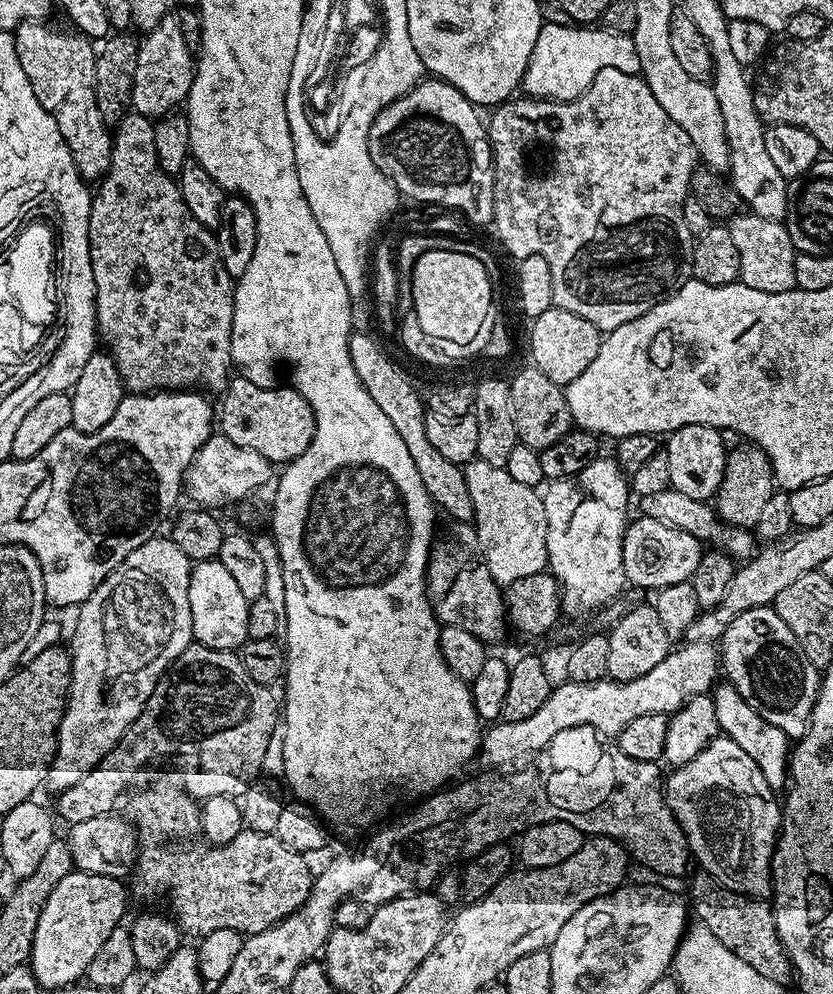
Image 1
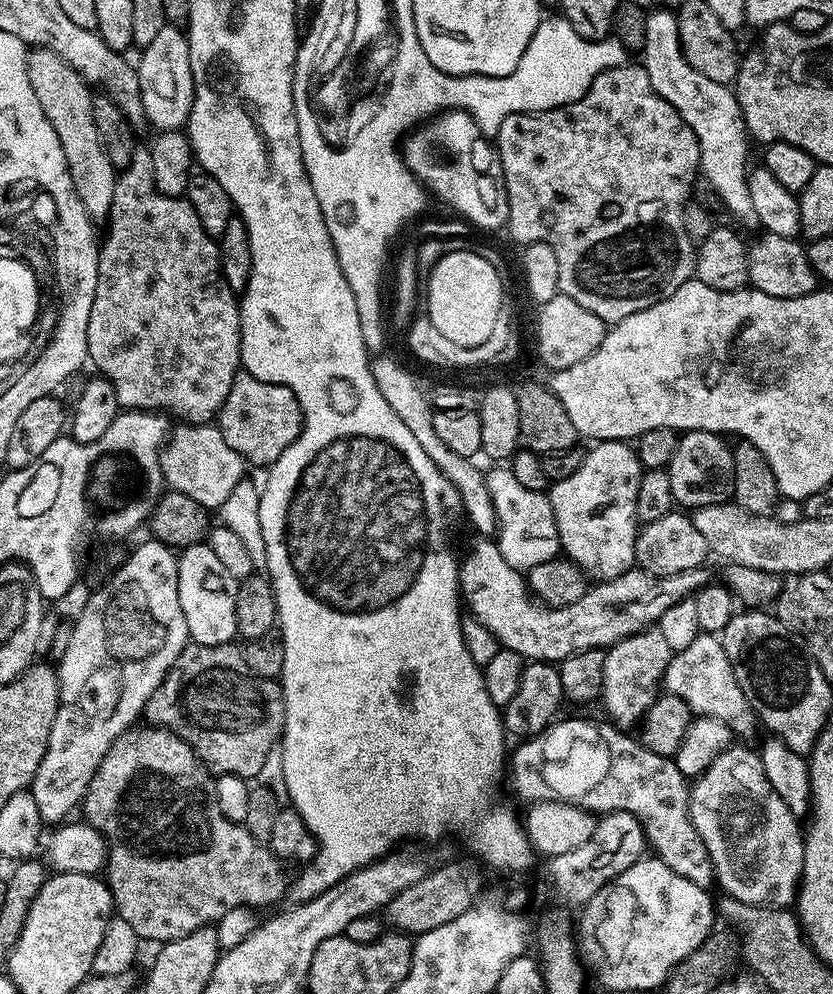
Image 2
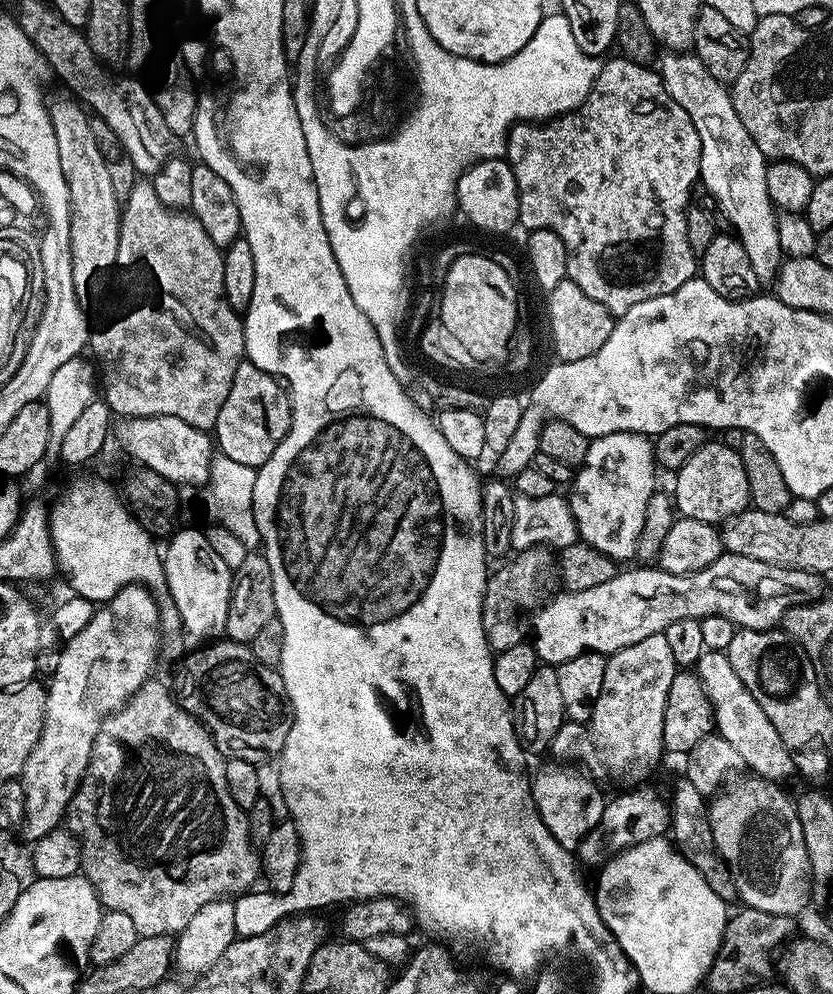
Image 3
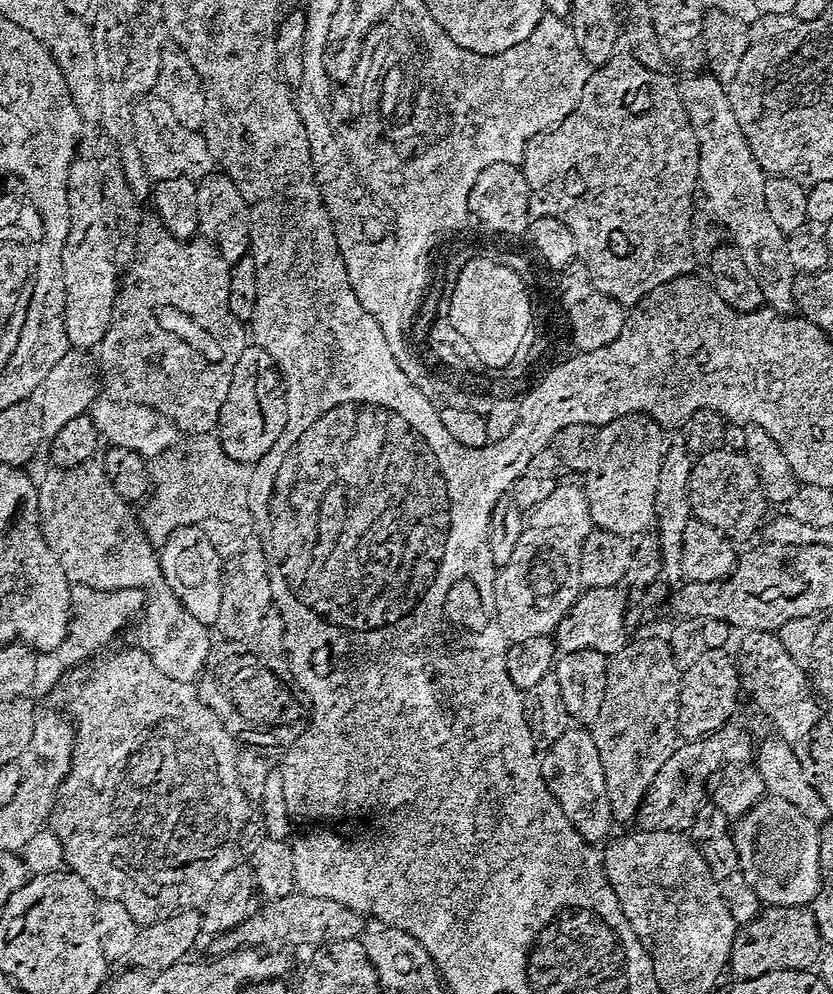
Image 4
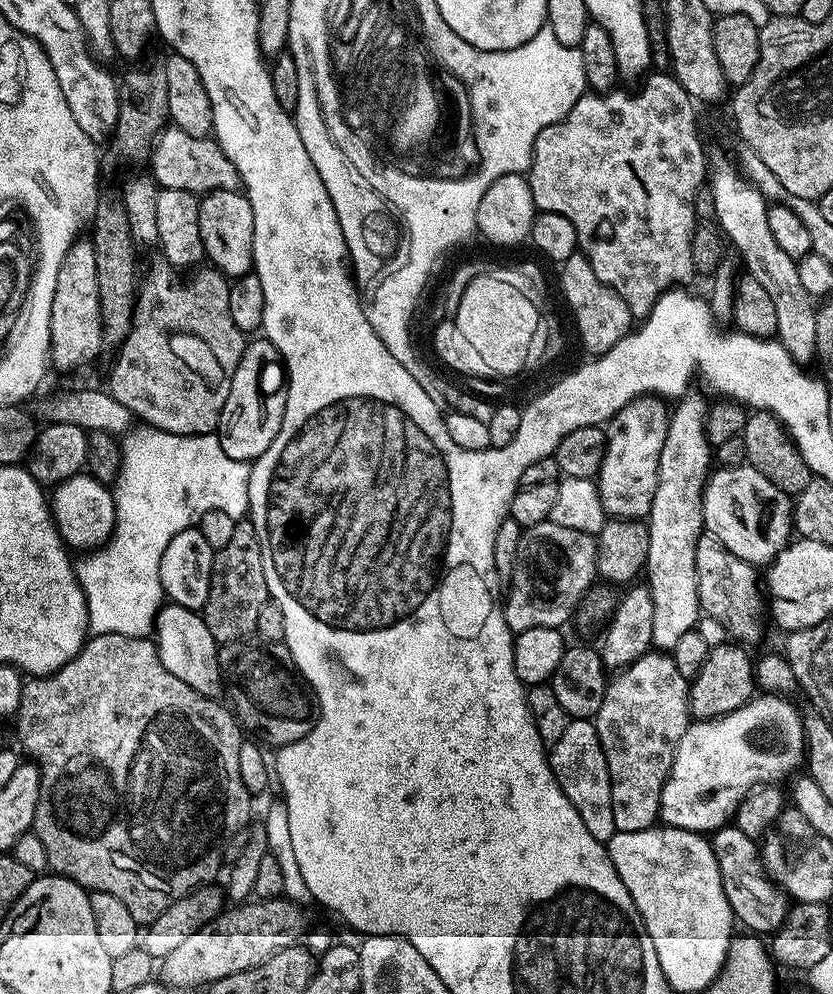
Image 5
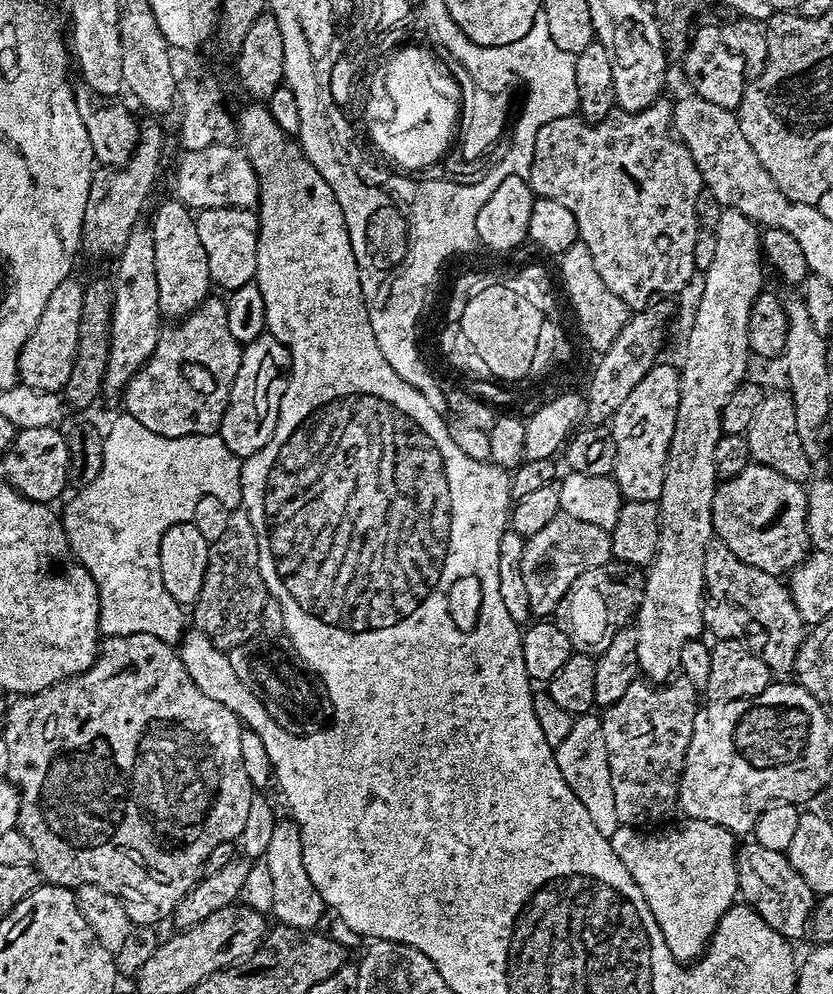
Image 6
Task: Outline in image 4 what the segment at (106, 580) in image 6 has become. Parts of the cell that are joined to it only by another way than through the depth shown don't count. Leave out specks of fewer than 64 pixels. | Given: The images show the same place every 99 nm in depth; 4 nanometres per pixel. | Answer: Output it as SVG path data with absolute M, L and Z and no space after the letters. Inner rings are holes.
M215 435L197 436L187 442L185 448L169 448L150 464L150 495L143 501L144 508L139 509L138 519L153 546L163 546L174 530L187 524L199 526L206 518L234 522L241 530L253 527L248 505L249 465L227 456ZM74 584L71 588L71 621L68 623L67 638L62 645L56 648L54 659L62 665L62 668L75 667L77 664L85 663L90 657L93 657L96 650L101 651L110 638L114 637L126 624L130 618L136 617L143 611L144 594L137 588L115 588L98 589L96 587L86 586L85 584Z

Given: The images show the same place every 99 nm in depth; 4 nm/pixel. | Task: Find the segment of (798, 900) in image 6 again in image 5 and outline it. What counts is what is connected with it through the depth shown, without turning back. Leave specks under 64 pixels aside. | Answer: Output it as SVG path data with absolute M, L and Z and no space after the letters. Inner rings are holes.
M729 822L711 833L710 843L718 870L722 874L722 886L730 902L730 910L737 921L745 924L752 934L771 934L780 928L790 907L790 900L764 870L760 861L760 847L751 836L742 834L735 823Z

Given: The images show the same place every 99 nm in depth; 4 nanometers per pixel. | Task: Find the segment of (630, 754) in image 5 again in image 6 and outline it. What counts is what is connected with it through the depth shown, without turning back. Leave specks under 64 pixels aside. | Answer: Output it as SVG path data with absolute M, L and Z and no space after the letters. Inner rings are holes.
M682 674L663 686L633 682L618 702L603 709L600 725L606 734L606 754L610 758L610 786L614 786L614 807L618 809L621 825L643 829L644 824L656 824L678 808L680 775L684 769L686 750L694 734L694 718L698 707L698 690Z

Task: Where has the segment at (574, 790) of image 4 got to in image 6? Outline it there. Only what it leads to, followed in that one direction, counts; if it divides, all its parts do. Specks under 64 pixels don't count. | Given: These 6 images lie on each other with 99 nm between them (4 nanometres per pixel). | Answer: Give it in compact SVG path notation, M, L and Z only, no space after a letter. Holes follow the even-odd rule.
M596 714L575 717L570 726L570 734L566 734L565 740L554 751L558 770L562 770L562 778L566 778L566 786L570 786L578 802L586 806L590 822L598 826L598 834L611 838L622 825L618 809L614 807L614 786L610 786L610 758L606 754L606 734L602 734L600 722L601 717Z

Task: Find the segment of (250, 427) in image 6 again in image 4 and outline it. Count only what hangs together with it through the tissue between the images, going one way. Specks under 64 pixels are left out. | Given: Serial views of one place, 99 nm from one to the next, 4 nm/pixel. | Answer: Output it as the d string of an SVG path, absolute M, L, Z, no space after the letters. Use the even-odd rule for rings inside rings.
M249 346L242 350L242 358L234 365L234 378L230 378L230 394L226 394L226 402L222 402L222 414L218 425L218 439L222 450L230 458L234 458L240 464L255 465L257 460L263 458L278 442L282 430L286 426L286 414L288 413L288 398L284 394L284 386L280 369L258 346Z

